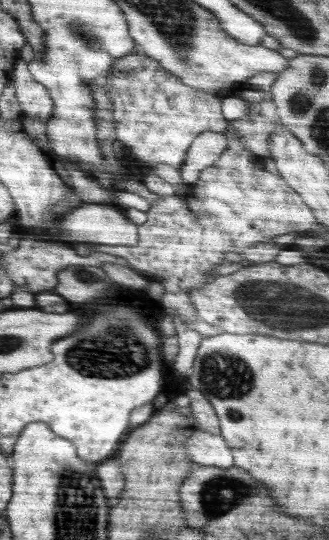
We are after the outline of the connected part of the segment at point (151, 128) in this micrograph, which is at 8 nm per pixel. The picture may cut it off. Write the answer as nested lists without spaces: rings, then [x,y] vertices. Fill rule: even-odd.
[[[137,49],[134,53],[126,55],[126,59],[118,59],[118,65],[113,65],[114,70],[110,72],[108,79],[104,81],[104,85],[110,85],[110,101],[114,107],[114,133],[116,139],[120,143],[124,143],[130,153],[136,157],[138,161],[142,161],[144,165],[150,167],[161,166],[162,163],[174,165],[174,167],[182,167],[184,165],[184,157],[186,157],[186,149],[190,147],[190,143],[196,139],[196,135],[200,135],[202,131],[212,131],[216,134],[222,134],[226,130],[228,120],[224,116],[224,104],[218,97],[217,91],[198,90],[192,87],[186,87],[180,76],[172,75],[157,59],[142,53]]]

